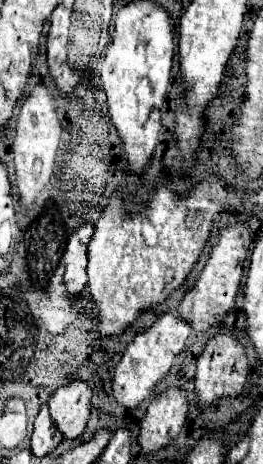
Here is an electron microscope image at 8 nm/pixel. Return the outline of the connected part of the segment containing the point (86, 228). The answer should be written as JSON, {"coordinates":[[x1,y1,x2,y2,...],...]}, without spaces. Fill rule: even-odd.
{"coordinates":[[83,222,69,234,67,250,65,250,65,284,71,296,85,294,87,284,87,242,93,232,93,222]]}

